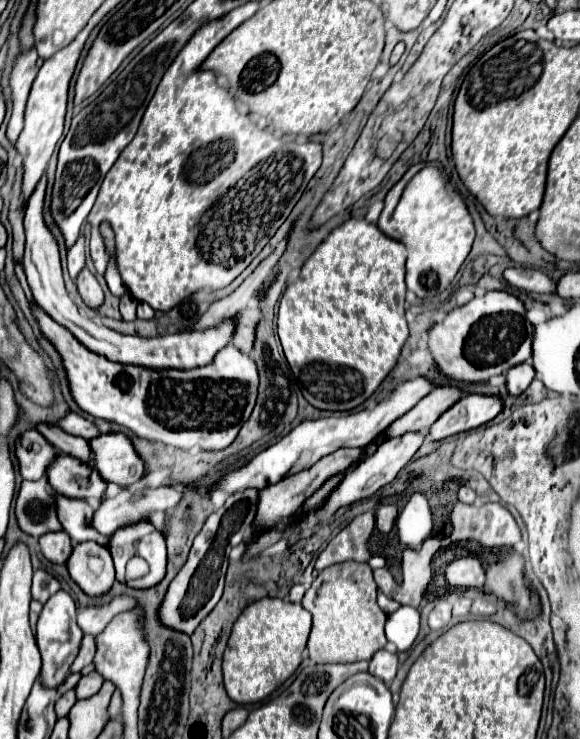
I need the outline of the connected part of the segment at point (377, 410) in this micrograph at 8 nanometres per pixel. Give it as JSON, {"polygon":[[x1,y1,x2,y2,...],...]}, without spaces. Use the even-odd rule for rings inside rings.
{"polygon":[[417,376,413,380,407,380,399,384,383,402,379,402,373,410,361,410,355,414,339,416,339,418,319,418,319,420,305,420,299,426,295,426,285,438,281,438,277,444,269,446,261,454,257,454,247,466,229,472,217,488,233,494,237,490,245,488,267,488,271,484,277,484,279,480,291,476,291,472,301,472,303,468,309,468,311,464,319,462,323,456,339,450,339,448,363,448,375,438,375,432,387,428,387,424,395,422,399,416,409,412,421,398,425,398,433,390,433,382,425,376]]}

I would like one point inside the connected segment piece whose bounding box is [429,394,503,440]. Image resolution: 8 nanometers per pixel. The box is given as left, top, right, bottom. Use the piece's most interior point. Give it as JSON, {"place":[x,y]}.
{"place":[472,410]}

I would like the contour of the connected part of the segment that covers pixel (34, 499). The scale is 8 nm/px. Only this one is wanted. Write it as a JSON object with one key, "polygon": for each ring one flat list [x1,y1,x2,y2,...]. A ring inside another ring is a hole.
{"polygon":[[41,478,37,482,21,482,15,500,15,516,19,528,33,538,43,536,45,532,61,530,61,524,55,516,55,500,51,500,51,488,47,484,47,478]]}

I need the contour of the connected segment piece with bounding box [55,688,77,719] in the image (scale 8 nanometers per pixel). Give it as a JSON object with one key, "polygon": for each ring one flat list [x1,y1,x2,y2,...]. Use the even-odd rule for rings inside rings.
{"polygon":[[74,688,69,690,63,696,58,697,55,704,55,712,57,715,57,719,67,716,70,712,70,709,76,703,76,701,77,698]]}

